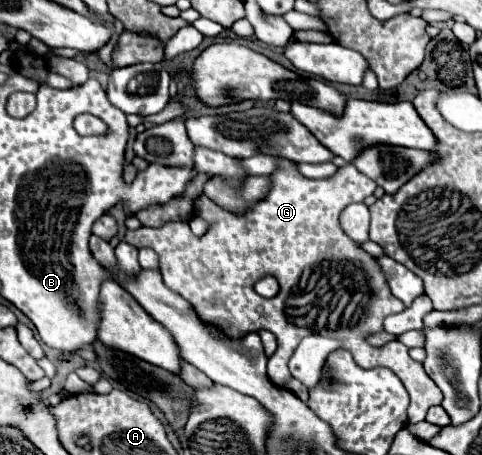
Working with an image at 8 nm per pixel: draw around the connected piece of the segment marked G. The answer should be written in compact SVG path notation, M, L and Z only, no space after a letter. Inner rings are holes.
M274 156L278 162L278 170L270 174L270 188L262 200L256 204L248 206L244 214L232 214L224 208L220 208L216 202L212 202L206 194L200 194L194 202L194 214L200 216L208 224L208 232L202 238L196 238L190 232L190 226L186 222L168 222L160 228L146 228L142 226L140 230L126 232L126 242L136 246L136 248L152 248L156 250L160 258L160 272L164 278L164 284L192 302L192 306L198 310L198 316L204 322L214 322L214 326L220 326L228 330L232 336L242 336L244 332L260 330L266 328L270 330L276 340L278 348L270 356L270 380L276 386L284 386L292 374L288 370L288 360L294 354L296 346L304 336L310 334L320 334L326 338L334 338L342 342L342 348L352 352L354 362L360 368L376 368L376 366L386 366L390 368L406 386L410 398L407 410L409 424L416 424L425 420L426 412L430 406L440 405L443 395L436 384L430 380L430 376L424 372L424 366L420 362L414 362L408 356L408 348L402 342L386 342L384 346L372 346L368 342L370 334L378 334L384 330L382 322L386 316L402 312L406 306L404 302L398 302L394 294L390 294L390 288L386 286L386 278L382 278L382 270L378 270L378 262L374 262L374 256L362 250L358 244L350 240L350 236L344 234L344 230L338 224L340 212L352 204L352 202L362 202L366 196L370 196L376 188L372 179L366 178L360 170L356 170L354 164L346 164L338 168L338 172L330 178L324 180L306 180L306 176L298 174L296 162L290 162L282 156ZM272 274L278 284L280 292L274 298L262 298L254 292L254 284L258 278Z

